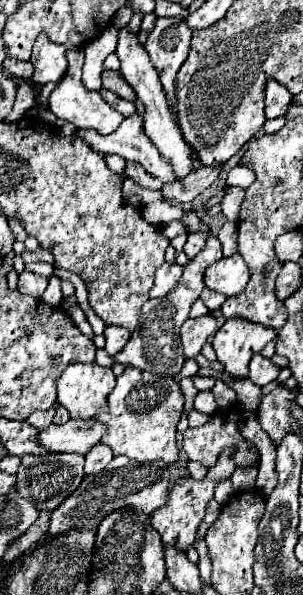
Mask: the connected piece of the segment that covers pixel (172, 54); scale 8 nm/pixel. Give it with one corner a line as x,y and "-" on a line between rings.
157,17
155,27
151,29
151,33
143,45
145,51
149,53
155,69
161,75
161,83
163,83
163,89
167,91
167,99
169,99
173,113
177,113
173,81
177,75
177,69
187,59
189,41
191,41
189,25
185,25
183,19

